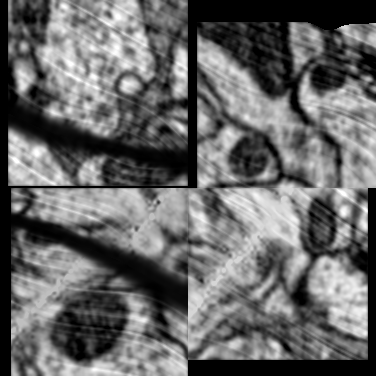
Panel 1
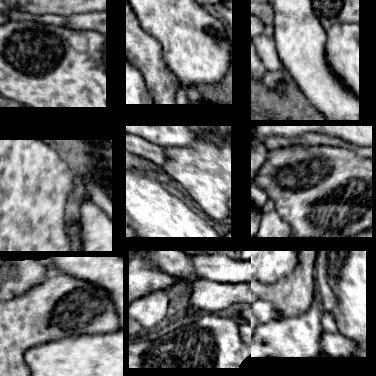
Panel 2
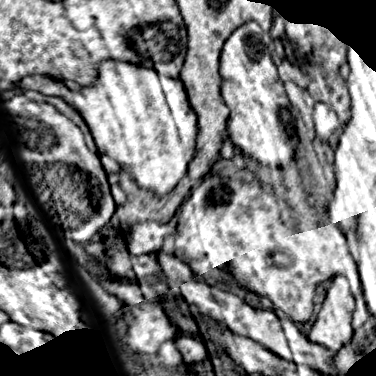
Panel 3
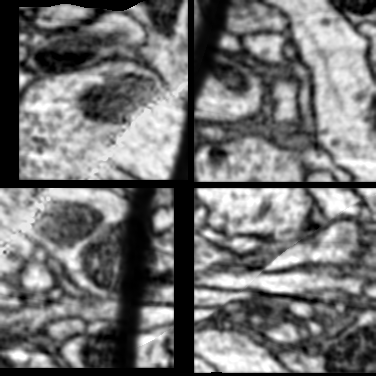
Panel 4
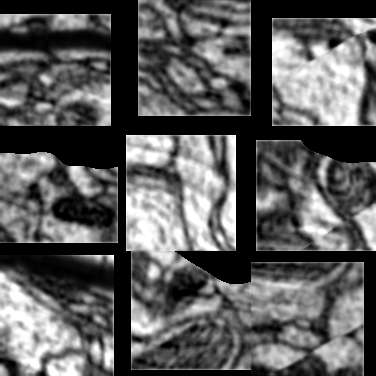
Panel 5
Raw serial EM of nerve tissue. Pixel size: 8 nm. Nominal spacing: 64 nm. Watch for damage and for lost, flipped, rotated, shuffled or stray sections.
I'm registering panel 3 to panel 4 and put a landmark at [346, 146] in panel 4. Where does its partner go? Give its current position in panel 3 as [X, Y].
[374, 262]

